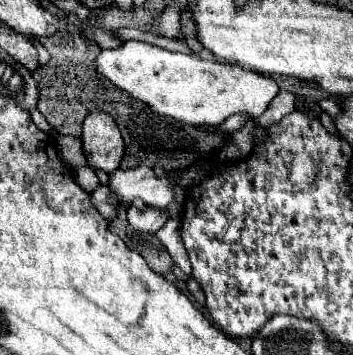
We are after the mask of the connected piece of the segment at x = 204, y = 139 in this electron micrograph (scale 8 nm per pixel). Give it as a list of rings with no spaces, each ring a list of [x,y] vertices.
[[[56,32],[54,36],[46,38],[46,48],[50,52],[48,64],[32,74],[38,84],[38,110],[44,114],[52,128],[58,128],[60,134],[76,138],[80,138],[82,122],[90,114],[90,110],[98,108],[110,114],[118,124],[126,144],[126,152],[120,164],[122,170],[136,166],[154,168],[154,164],[162,164],[164,170],[184,168],[198,156],[212,152],[228,142],[228,132],[202,132],[196,126],[158,116],[152,108],[146,108],[146,104],[134,100],[120,88],[114,88],[104,76],[98,76],[96,56],[100,52],[100,46],[96,42],[90,42],[88,38],[78,34],[70,34],[70,38],[64,40],[64,32]]]

